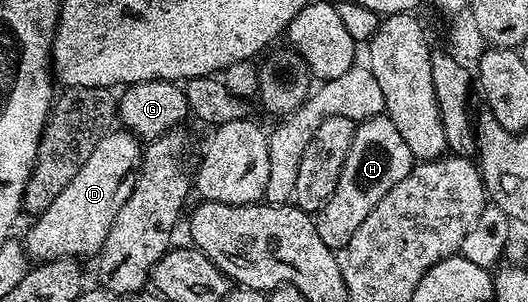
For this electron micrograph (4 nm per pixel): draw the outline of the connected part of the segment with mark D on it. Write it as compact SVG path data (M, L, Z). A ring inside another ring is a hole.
M125 128L111 129L92 148L92 156L84 160L84 168L72 176L68 188L48 204L43 214L33 219L34 227L24 237L24 249L31 259L50 262L54 258L82 260L85 254L97 255L108 236L108 228L116 220L116 212L124 208L124 200L132 196L134 177L142 162L139 139Z

